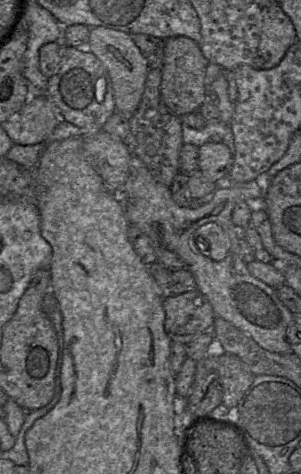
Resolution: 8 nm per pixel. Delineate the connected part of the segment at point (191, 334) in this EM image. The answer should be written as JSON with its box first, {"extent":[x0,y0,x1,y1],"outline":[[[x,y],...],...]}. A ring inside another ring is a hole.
{"extent":[163,289,216,344],"outline":[[[198,289],[163,298],[164,329],[172,342],[187,344],[210,331],[216,317],[208,298]]]}

